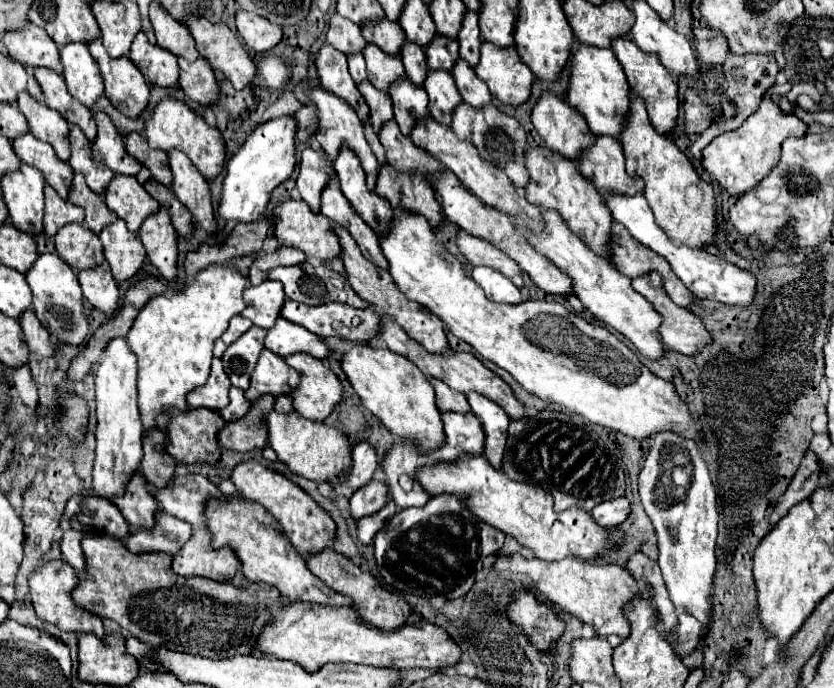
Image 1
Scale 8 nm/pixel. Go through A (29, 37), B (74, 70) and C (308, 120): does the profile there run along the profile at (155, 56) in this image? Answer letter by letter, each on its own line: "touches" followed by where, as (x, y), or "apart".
A: apart
B: apart
C: apart

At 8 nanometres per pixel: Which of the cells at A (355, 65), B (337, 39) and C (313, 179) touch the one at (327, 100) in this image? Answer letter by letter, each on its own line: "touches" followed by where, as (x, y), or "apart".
A: apart
B: apart
C: touches (327, 155)

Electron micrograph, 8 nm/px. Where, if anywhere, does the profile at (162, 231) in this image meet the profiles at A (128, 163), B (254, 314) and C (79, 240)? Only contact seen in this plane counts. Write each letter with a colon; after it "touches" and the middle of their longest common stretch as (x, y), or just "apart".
A: apart
B: apart
C: apart

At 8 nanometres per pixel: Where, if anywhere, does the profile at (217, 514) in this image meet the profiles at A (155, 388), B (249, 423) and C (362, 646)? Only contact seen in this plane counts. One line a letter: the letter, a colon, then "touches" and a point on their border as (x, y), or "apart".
A: apart
B: apart
C: touches (318, 603)

